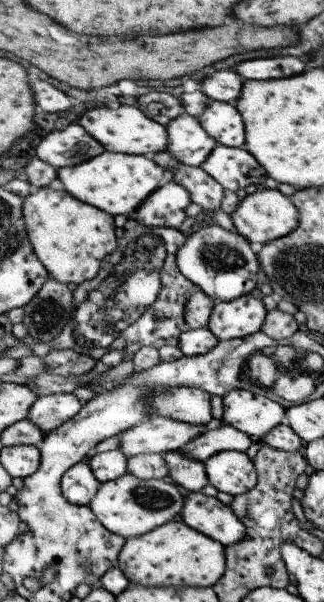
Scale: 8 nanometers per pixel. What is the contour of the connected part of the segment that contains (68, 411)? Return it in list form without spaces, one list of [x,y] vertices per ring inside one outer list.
[[[71,393],[43,396],[39,397],[33,404],[33,408],[29,410],[28,419],[32,419],[44,431],[44,434],[48,434],[74,418],[82,407],[82,402]]]

